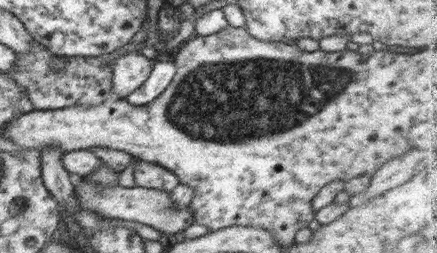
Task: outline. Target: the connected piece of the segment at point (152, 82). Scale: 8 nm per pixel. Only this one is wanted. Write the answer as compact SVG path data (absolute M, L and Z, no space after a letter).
M158 61L158 63L152 67L152 71L150 71L151 74L146 78L146 81L124 99L128 103L137 106L148 105L157 98L157 95L160 95L162 90L165 90L168 87L168 84L175 76L175 72L176 67L174 63Z

